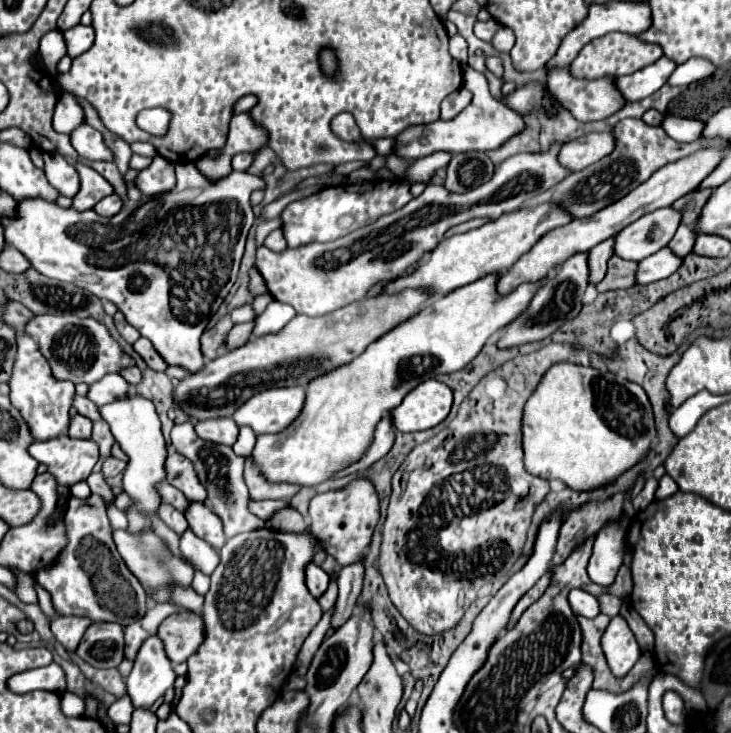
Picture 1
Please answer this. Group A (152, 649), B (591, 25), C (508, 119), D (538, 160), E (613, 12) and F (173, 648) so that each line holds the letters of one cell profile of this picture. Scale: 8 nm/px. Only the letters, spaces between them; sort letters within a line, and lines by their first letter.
A
B E
C
D
F

